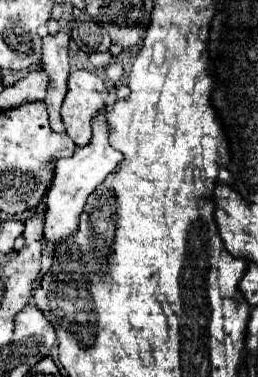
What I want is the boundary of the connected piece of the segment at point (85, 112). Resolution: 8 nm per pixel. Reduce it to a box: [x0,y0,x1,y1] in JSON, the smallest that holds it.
[61,71,107,145]

